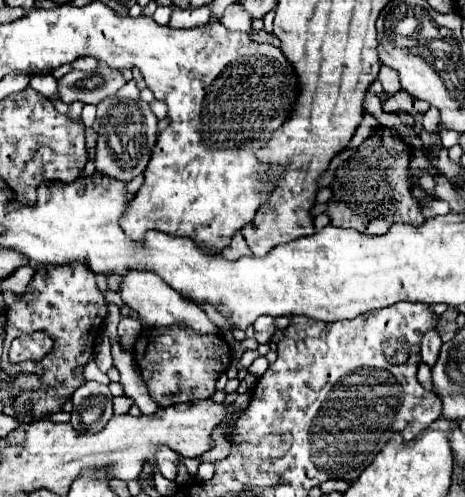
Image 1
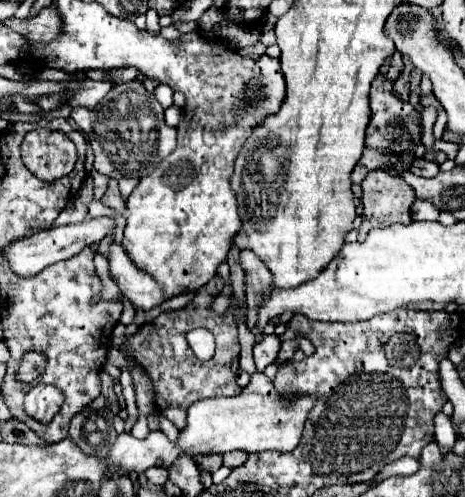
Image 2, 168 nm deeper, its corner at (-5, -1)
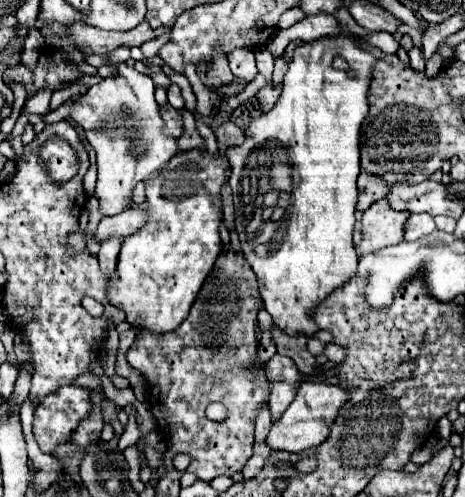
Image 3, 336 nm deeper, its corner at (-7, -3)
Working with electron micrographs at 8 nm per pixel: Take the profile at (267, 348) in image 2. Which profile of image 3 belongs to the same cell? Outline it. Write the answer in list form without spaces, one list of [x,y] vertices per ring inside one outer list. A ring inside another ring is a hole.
[[[274,354],[266,362],[266,376],[268,376],[268,388],[270,388],[270,400],[268,406],[272,410],[272,420],[278,418],[288,402],[294,400],[294,390],[298,388],[298,368],[296,364],[282,354]]]

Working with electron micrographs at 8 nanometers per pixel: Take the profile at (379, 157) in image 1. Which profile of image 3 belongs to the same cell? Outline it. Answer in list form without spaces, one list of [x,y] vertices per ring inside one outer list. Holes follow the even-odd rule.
[[[386,198],[376,200],[362,216],[363,242],[356,246],[359,258],[392,246],[404,236],[404,224],[410,212],[396,212]]]

